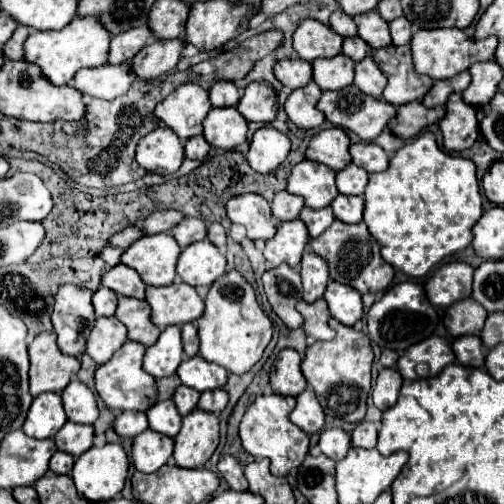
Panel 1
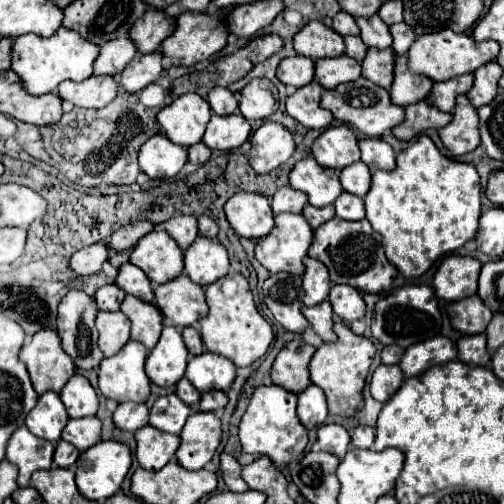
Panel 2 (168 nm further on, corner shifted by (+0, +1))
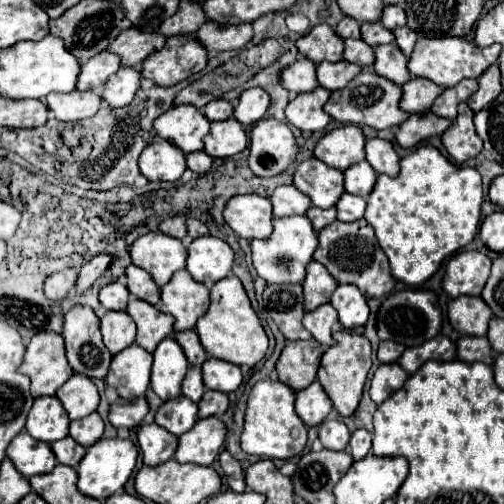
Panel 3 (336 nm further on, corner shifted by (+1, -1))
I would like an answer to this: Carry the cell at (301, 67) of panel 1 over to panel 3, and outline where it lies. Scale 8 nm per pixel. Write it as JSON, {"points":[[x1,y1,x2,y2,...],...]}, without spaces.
{"points":[[299,57,281,73,281,85,287,91,295,91,295,93,307,93,317,89,319,83,315,77,315,65,309,59]]}

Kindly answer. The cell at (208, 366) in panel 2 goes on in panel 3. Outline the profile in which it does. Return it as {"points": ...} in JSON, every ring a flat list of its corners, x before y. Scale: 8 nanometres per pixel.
{"points":[[209,357,201,365,201,373,203,373,205,387,215,389,215,391,231,393,241,385,241,369,233,363,227,363,215,357]]}

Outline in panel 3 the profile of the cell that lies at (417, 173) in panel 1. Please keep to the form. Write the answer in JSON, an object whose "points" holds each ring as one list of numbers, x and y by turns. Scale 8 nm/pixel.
{"points":[[421,145,411,155,401,159,401,171,397,177,377,177,377,183,367,201,365,219,373,225,379,245,389,259,391,275,405,285,419,285,439,269,445,257,453,255,457,249,473,241,481,219,481,203,483,187,477,169,453,165,433,145]]}

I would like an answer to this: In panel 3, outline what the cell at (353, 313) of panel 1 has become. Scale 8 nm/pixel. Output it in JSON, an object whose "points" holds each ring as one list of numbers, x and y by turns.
{"points":[[339,285,331,295,331,305,339,313,339,321,343,327,363,327,369,317,367,297,353,285]]}

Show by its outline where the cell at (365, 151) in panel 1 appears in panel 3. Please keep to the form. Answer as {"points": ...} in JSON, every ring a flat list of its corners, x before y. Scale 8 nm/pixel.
{"points":[[369,139,365,143,365,153,369,165,377,173,385,173,389,177,397,177,399,173,399,155,395,153,393,145,385,139]]}

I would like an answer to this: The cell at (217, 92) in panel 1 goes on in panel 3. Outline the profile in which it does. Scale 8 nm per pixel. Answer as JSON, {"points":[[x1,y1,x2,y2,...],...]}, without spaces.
{"points":[[213,99,205,105,205,117,209,121,225,121,233,115,233,105,225,99]]}

